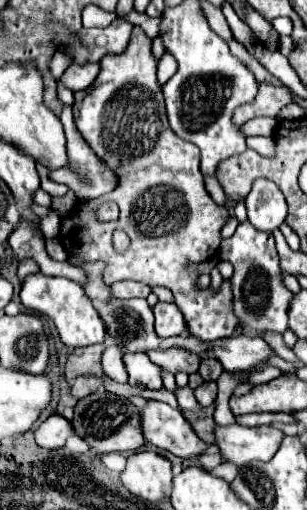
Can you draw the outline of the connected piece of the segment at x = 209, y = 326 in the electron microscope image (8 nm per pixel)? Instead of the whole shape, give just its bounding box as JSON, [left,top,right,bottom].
[58,25,236,341]

